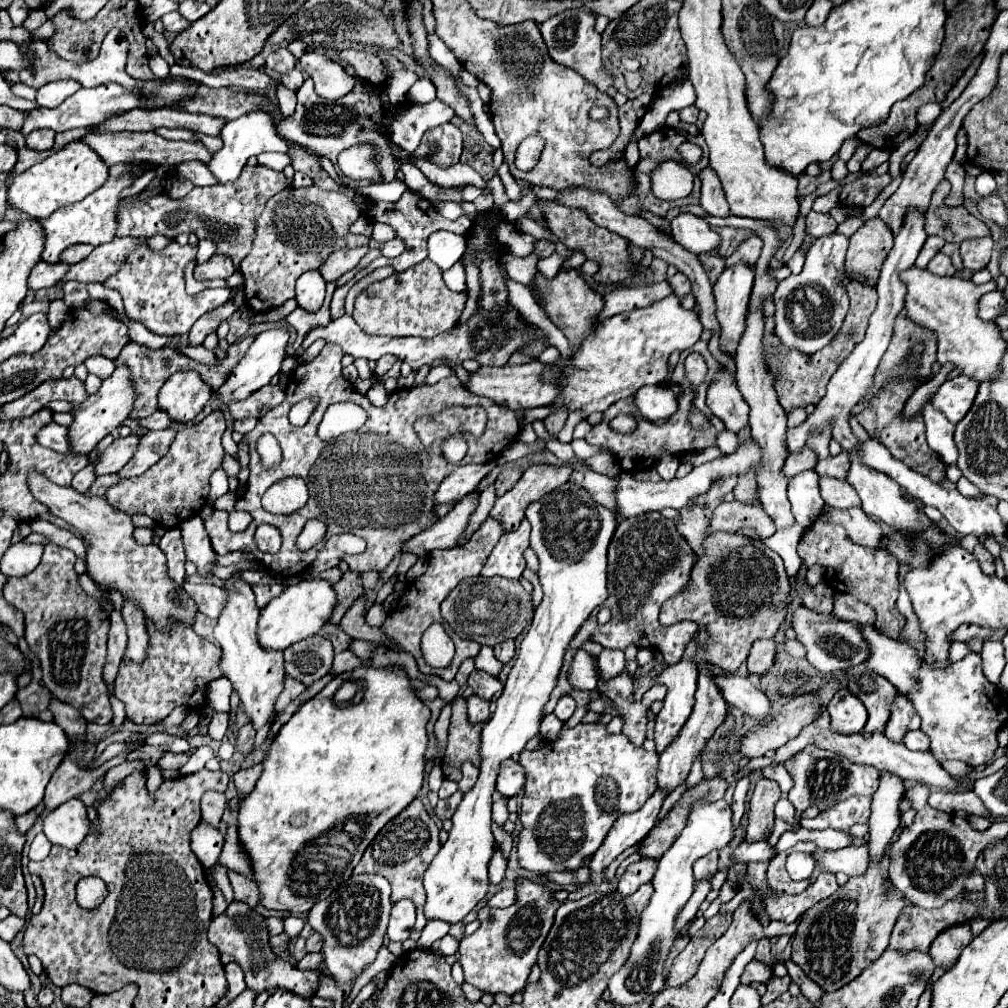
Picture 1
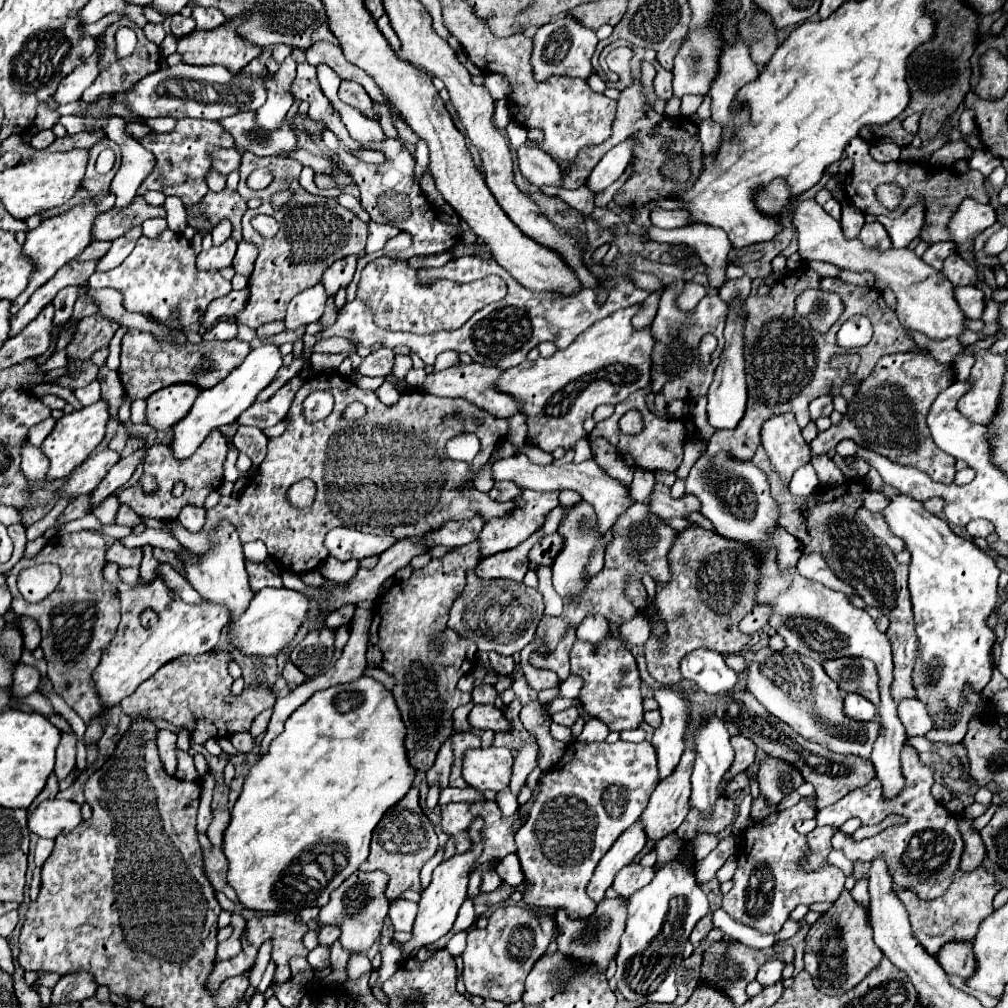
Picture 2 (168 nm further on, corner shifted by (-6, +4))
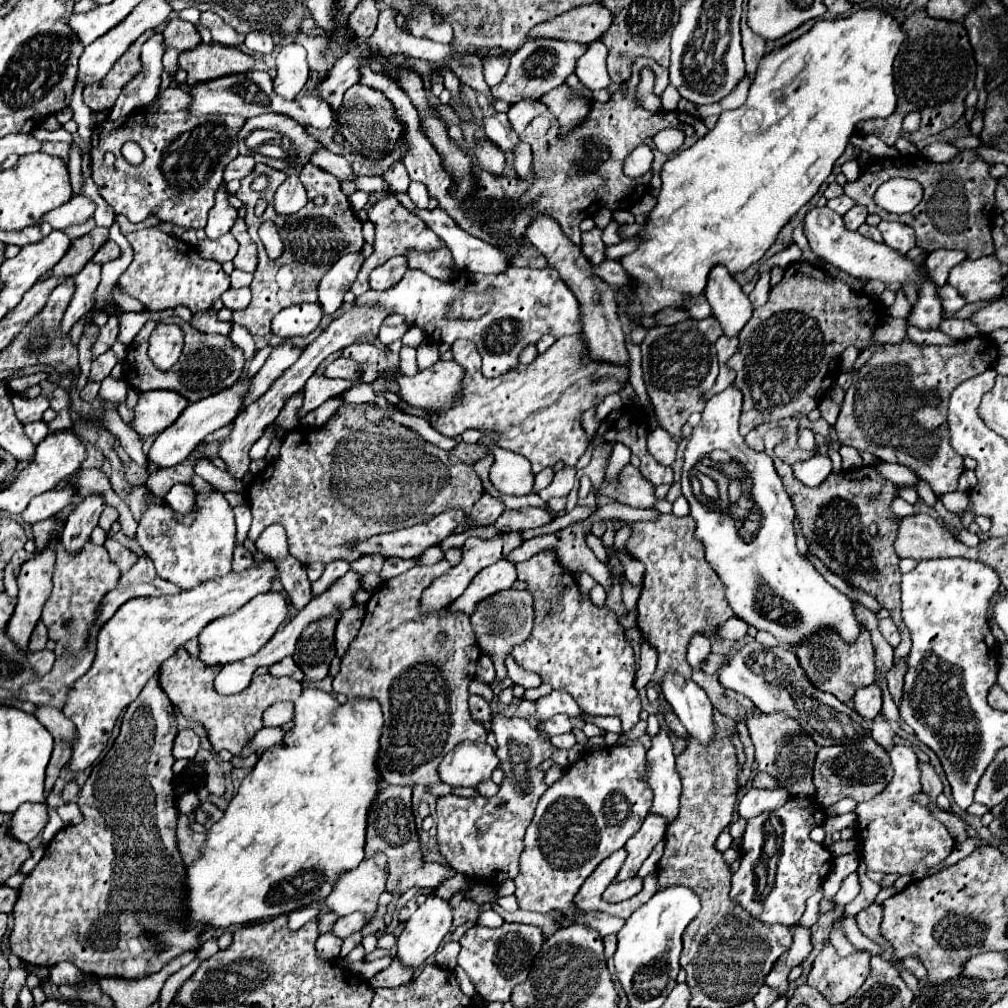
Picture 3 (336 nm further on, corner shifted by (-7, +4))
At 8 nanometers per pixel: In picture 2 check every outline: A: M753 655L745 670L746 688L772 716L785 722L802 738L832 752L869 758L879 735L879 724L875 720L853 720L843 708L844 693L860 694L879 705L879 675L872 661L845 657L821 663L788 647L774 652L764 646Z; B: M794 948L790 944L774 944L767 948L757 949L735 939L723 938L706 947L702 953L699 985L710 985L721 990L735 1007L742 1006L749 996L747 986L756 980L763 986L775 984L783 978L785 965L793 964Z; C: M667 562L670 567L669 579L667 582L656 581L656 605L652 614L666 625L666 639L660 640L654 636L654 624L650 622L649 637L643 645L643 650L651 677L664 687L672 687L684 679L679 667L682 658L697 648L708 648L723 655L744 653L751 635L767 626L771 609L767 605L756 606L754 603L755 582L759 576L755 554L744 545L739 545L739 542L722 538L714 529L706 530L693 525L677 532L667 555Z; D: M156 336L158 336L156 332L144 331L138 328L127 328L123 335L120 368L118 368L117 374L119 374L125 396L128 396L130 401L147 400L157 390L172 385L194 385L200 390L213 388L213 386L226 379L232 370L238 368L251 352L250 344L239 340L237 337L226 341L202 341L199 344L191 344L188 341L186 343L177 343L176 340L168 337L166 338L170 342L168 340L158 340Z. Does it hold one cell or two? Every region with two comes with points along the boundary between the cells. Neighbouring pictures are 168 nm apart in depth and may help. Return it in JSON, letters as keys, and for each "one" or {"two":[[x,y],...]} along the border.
{"A":{"two":[[821,663],[823,671],[843,693]]},"B":{"two":[[785,964],[780,959],[769,959],[757,970],[755,979]]},"C":{"two":[[756,606],[737,623],[737,629],[741,633],[750,635]]},"D":"one"}

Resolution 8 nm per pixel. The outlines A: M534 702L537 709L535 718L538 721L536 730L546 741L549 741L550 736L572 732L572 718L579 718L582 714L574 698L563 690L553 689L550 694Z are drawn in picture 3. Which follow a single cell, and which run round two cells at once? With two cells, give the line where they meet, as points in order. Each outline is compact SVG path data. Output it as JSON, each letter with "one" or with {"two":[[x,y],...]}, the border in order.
{"A":{"two":[[571,718],[566,713],[557,713],[549,718],[543,724],[543,728],[550,735]]}}

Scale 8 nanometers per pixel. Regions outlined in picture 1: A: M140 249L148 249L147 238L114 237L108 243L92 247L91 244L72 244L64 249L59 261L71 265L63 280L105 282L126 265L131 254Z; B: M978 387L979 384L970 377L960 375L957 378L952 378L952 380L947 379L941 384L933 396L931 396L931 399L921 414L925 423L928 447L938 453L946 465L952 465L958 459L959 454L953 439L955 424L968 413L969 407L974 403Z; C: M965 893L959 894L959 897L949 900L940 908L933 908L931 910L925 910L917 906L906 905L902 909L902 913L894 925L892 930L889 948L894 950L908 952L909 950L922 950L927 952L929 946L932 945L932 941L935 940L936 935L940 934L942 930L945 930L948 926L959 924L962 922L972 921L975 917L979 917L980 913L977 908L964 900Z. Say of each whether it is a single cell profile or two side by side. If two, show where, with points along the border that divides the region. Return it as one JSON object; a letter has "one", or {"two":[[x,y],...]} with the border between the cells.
{"A":{"two":[[94,247],[86,257],[71,265]]},"B":{"two":[[930,400],[930,404],[954,425]]},"C":"one"}

